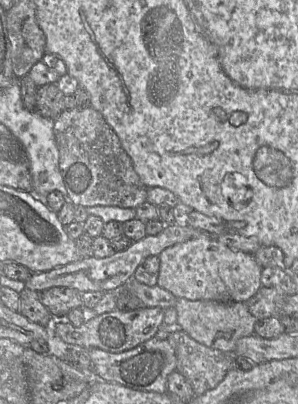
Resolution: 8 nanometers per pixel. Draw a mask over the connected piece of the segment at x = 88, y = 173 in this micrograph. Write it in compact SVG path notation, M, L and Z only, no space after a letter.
M94 107L64 110L54 120L53 129L59 150L59 169L72 204L136 208L147 201L148 188L134 170L119 137Z

